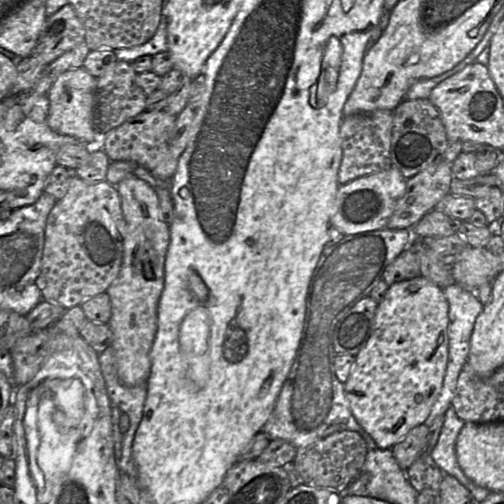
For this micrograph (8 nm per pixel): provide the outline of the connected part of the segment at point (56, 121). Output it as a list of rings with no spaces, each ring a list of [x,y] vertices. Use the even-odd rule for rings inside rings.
[[[83,66],[59,74],[47,93],[49,127],[59,134],[72,136],[84,143],[91,143],[100,138],[101,133],[94,123],[96,86],[97,78]]]

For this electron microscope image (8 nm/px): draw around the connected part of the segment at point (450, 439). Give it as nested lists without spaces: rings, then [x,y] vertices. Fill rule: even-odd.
[[[450,407],[444,414],[444,423],[438,441],[429,455],[445,474],[456,478],[470,491],[475,500],[481,503],[491,492],[472,482],[464,474],[456,457],[456,440],[464,424],[465,422]]]

